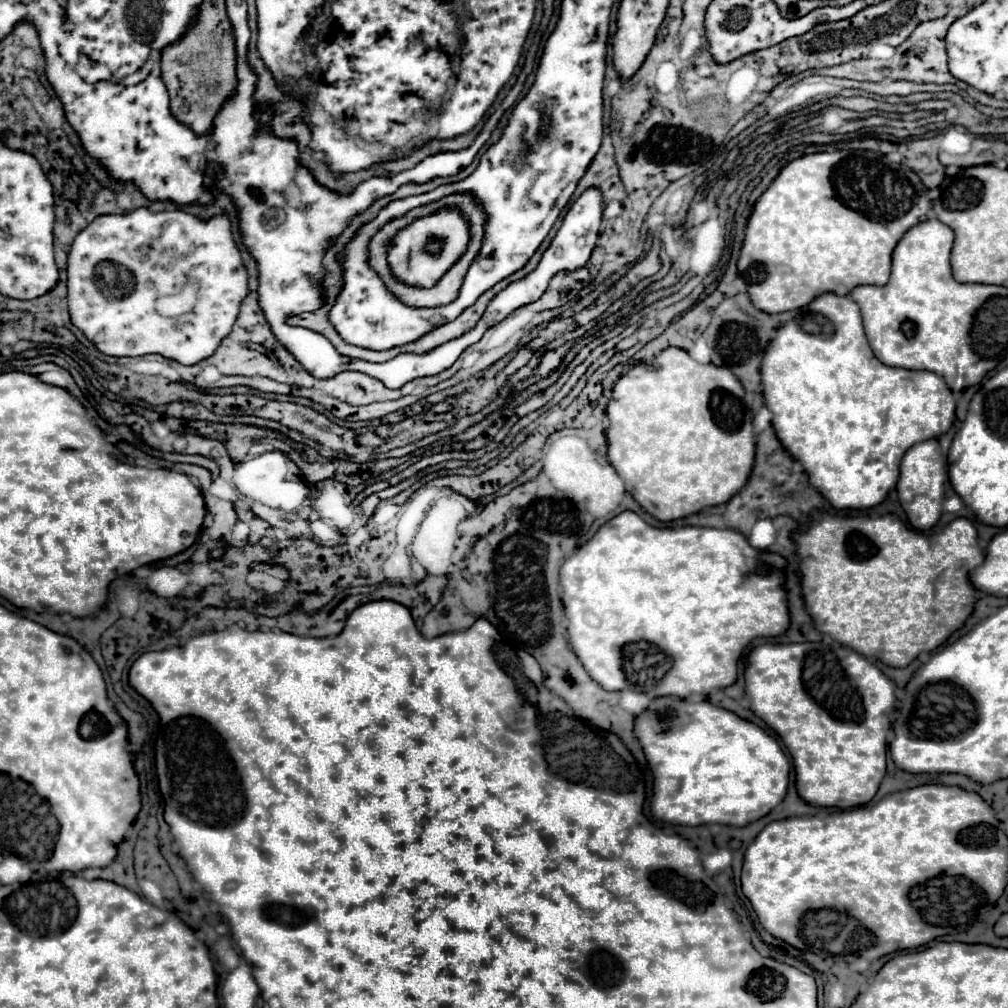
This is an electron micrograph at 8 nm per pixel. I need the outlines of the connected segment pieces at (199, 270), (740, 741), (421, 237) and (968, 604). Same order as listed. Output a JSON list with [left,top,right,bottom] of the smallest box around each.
[[67,207,247,365],[635,697,791,827],[387,205,469,287],[793,512,985,667]]

